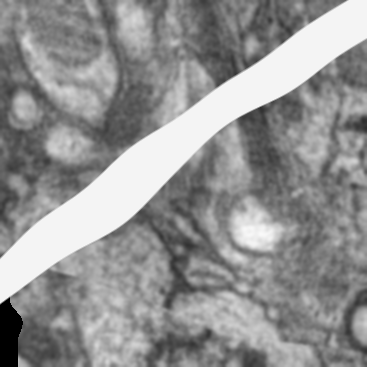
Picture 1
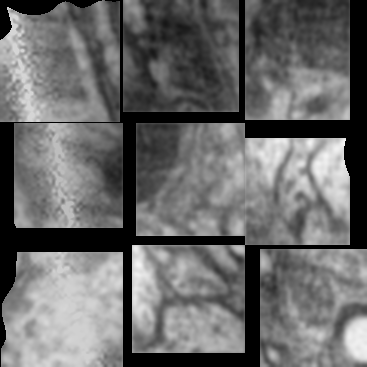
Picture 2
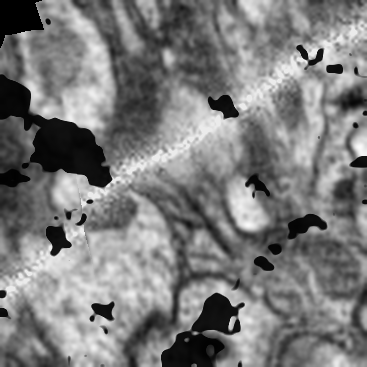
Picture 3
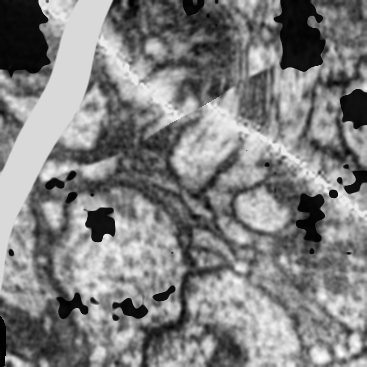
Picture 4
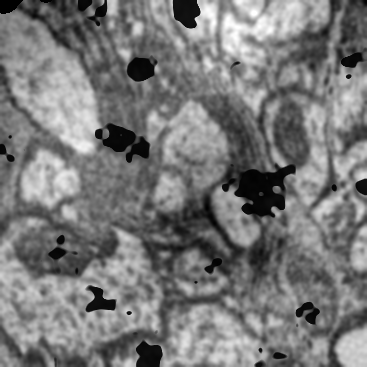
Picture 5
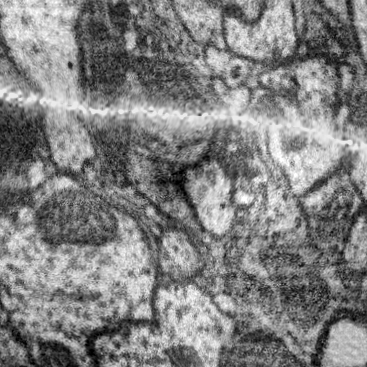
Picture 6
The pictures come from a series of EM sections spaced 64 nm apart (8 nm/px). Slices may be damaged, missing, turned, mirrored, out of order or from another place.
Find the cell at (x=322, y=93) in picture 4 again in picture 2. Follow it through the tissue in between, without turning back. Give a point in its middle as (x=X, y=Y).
(x=294, y=188)

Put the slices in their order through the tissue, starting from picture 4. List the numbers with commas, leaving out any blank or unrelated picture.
4, 1, 2, 3, 5, 6

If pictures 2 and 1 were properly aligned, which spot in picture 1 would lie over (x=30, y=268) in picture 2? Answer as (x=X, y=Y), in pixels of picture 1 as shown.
(x=3, y=191)

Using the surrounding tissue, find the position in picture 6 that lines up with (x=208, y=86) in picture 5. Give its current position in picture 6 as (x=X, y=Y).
(x=184, y=79)

